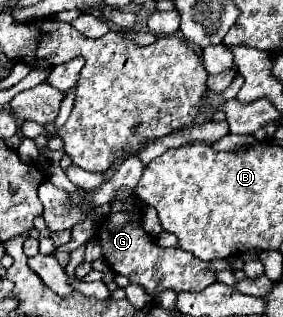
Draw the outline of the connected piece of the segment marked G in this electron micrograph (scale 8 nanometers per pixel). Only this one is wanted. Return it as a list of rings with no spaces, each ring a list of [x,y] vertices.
[[[136,188],[120,190],[116,192],[114,200],[110,202],[112,210],[106,216],[106,220],[100,224],[96,232],[96,240],[102,246],[102,256],[110,264],[110,268],[116,274],[132,278],[132,284],[138,284],[146,290],[150,296],[158,296],[164,290],[174,292],[202,292],[210,284],[218,282],[216,272],[210,272],[210,262],[196,260],[190,252],[184,252],[182,248],[162,248],[156,244],[156,238],[144,232],[142,228],[142,202],[136,194]]]

